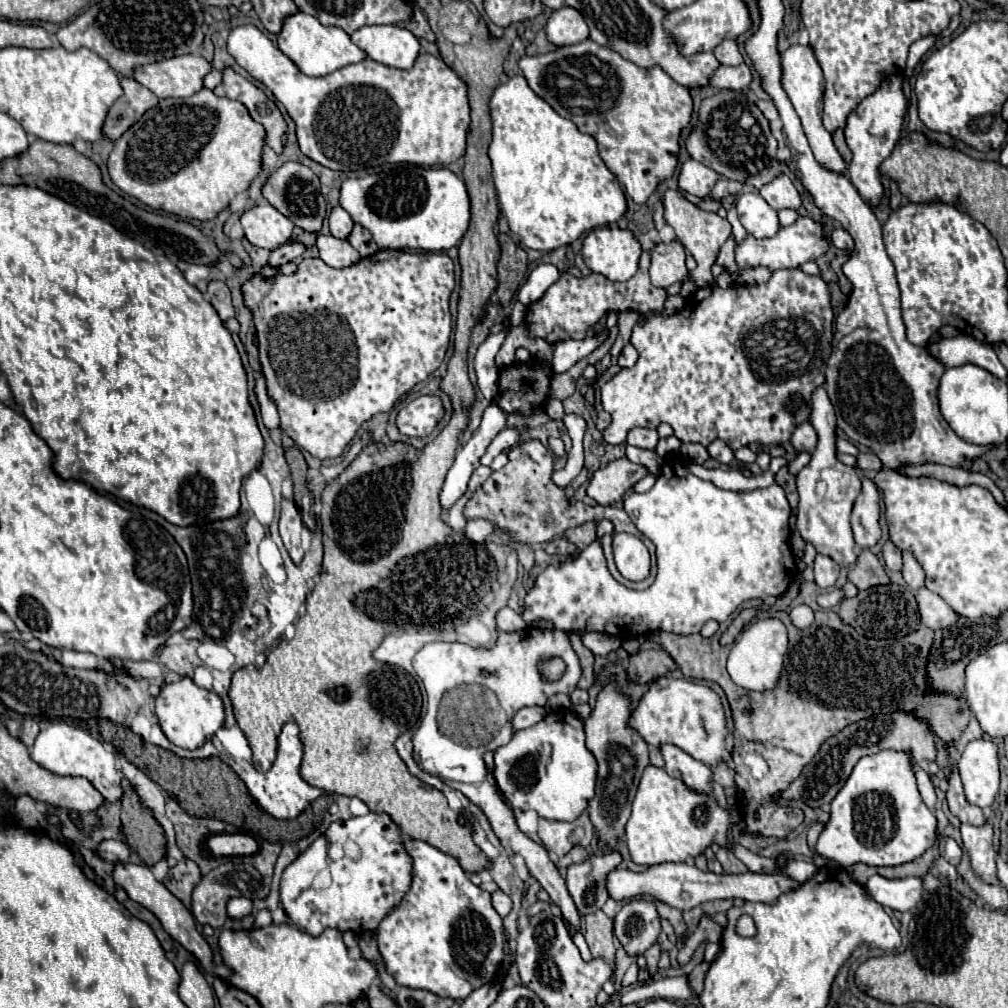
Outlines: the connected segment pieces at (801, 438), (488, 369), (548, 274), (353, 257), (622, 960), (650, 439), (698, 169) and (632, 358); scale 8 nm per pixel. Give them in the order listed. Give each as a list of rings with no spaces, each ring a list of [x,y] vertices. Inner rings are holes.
[[[801,423],[795,427],[793,435],[791,435],[791,445],[795,447],[795,451],[807,451],[813,453],[817,447],[817,433],[811,427],[811,423]]]
[[[504,328],[499,333],[490,335],[480,345],[474,359],[478,388],[488,400],[492,400],[498,392],[499,369],[495,363],[495,356],[504,343],[507,333],[508,328]]]
[[[537,265],[527,277],[525,285],[519,289],[519,301],[523,305],[531,305],[559,279],[559,271],[555,265]]]
[[[319,235],[317,249],[319,249],[319,259],[333,269],[349,267],[361,259],[357,249],[353,249],[347,241],[335,239],[333,235]]]
[[[613,935],[613,941],[616,947],[615,981],[621,982],[626,970],[632,963],[636,962],[637,956],[629,956],[624,950],[622,944],[618,941],[618,939],[614,935]]]
[[[635,427],[629,431],[627,435],[627,443],[641,447],[641,449],[655,449],[659,441],[659,435],[655,429],[643,429],[643,427]]]
[[[687,159],[679,171],[679,189],[687,191],[691,195],[705,197],[711,193],[717,179],[719,179],[717,171],[713,171],[711,167],[703,165],[695,159]]]
[[[627,343],[625,347],[623,347],[623,351],[621,351],[621,355],[619,355],[619,367],[633,367],[635,365],[635,361],[637,361],[637,349],[631,345],[631,343]]]

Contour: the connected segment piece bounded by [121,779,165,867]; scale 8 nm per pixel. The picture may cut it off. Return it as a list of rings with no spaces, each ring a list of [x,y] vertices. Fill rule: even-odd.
[[[123,779],[123,835],[125,843],[141,857],[143,865],[151,867],[165,857],[165,833],[155,817],[141,807],[127,779]]]

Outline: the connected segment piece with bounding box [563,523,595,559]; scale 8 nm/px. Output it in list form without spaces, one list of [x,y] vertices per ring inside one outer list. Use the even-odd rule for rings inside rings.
[[[587,523],[587,525],[583,525],[583,527],[569,529],[569,531],[563,533],[563,537],[577,547],[577,551],[571,555],[571,557],[575,559],[585,547],[589,547],[589,543],[593,543],[593,539],[595,539],[595,525],[593,525],[593,523]]]

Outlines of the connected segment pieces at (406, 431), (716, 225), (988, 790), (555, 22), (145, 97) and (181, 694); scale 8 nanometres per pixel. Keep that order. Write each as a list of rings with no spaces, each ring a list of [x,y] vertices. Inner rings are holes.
[[[435,395],[413,399],[397,415],[397,427],[407,437],[427,437],[443,417],[443,403]]]
[[[667,189],[665,197],[663,197],[663,205],[665,205],[665,213],[663,219],[669,227],[673,227],[677,241],[695,257],[697,267],[693,271],[689,271],[689,281],[693,281],[697,287],[707,287],[707,271],[711,269],[711,259],[717,257],[721,245],[725,243],[725,239],[731,235],[731,225],[727,219],[719,217],[717,213],[709,213],[699,209],[695,203],[687,201],[683,197],[683,191],[679,189]]]
[[[971,741],[957,763],[965,797],[981,809],[991,807],[999,791],[999,759],[993,741]]]
[[[563,7],[551,13],[551,17],[547,19],[547,27],[545,27],[547,39],[557,45],[577,45],[581,41],[585,41],[589,37],[589,29],[585,19],[581,17],[579,11],[571,9],[571,7]]]
[[[121,77],[121,85],[125,93],[109,109],[109,115],[103,127],[105,139],[111,139],[111,141],[117,141],[133,123],[137,123],[137,119],[141,119],[145,111],[149,111],[159,103],[153,91],[149,91],[147,87],[143,87],[131,77]]]
[[[181,677],[179,681],[163,685],[155,703],[155,715],[159,717],[159,725],[167,739],[183,749],[201,747],[225,723],[225,709],[221,697],[213,691],[197,687],[189,677]]]

